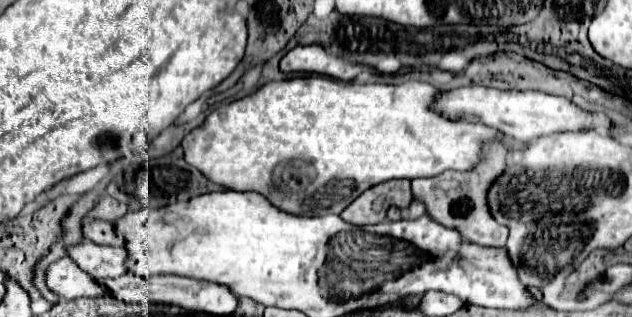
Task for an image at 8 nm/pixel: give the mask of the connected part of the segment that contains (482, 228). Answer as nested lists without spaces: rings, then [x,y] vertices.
[[[491,141],[485,147],[487,153],[483,153],[481,161],[473,167],[473,171],[445,171],[439,177],[429,177],[429,179],[415,179],[413,181],[413,193],[415,199],[423,199],[427,205],[427,215],[437,221],[439,225],[445,225],[449,229],[457,229],[459,235],[477,245],[485,247],[505,247],[507,241],[507,227],[499,225],[493,221],[489,209],[487,209],[487,189],[491,181],[503,173],[505,169],[505,147],[503,141]]]

